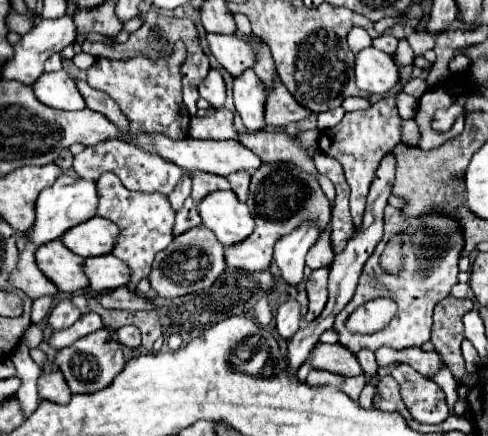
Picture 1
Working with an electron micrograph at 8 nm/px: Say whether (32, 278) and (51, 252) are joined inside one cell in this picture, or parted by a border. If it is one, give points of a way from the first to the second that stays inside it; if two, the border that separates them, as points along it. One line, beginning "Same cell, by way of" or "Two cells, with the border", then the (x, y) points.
Two cells, with the border (38, 247), (35, 254), (38, 269), (57, 286), (58, 291)

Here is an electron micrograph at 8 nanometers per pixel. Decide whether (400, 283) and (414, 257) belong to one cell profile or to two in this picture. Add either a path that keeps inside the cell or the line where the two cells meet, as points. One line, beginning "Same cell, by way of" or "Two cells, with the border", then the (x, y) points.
Same cell, by way of (411, 272)

